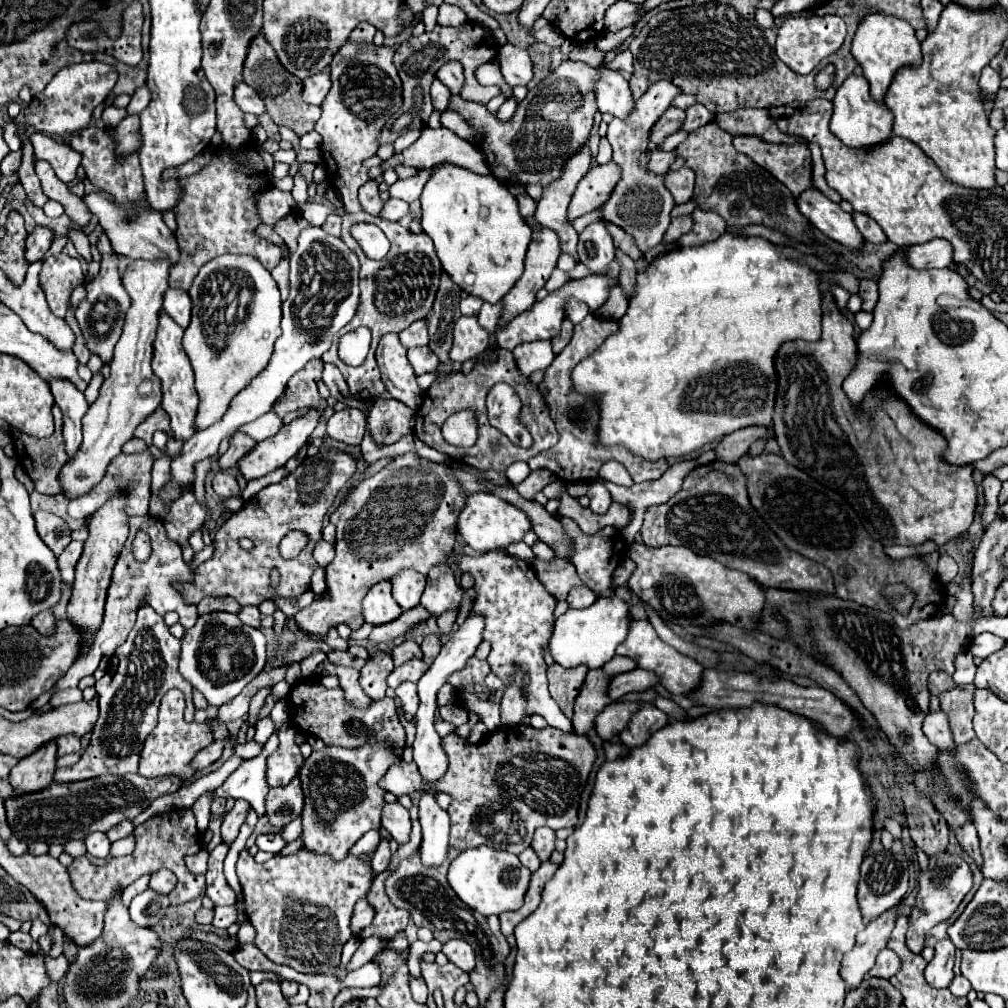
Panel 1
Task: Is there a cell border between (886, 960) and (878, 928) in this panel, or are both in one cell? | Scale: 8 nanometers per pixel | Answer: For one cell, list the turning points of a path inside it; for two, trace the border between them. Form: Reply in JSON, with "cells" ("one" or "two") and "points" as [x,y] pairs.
{"cells":"two","points":[[868,976],[870,970],[875,966],[876,958],[879,954],[879,951],[882,951],[887,946]]}

